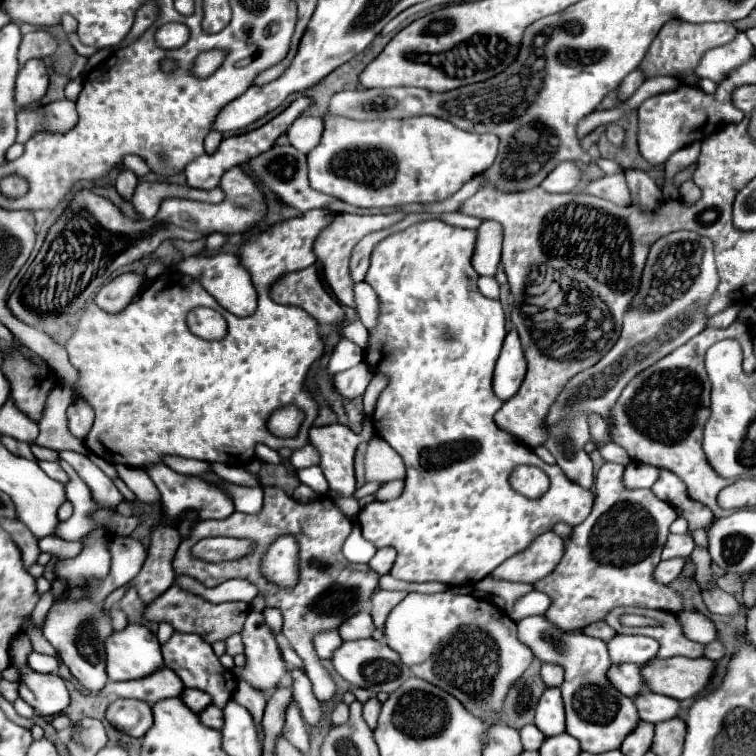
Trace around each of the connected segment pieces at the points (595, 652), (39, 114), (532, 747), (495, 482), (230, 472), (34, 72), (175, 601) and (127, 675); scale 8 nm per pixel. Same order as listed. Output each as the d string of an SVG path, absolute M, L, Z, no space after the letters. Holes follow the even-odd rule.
M545 615L523 617L521 621L517 621L517 627L517 639L521 639L521 643L525 643L537 659L541 659L543 663L561 665L565 671L561 693L567 713L567 733L579 739L583 751L589 753L619 749L623 739L637 727L641 719L635 701L621 695L621 691L617 691L607 679L607 671L611 667L607 643L581 631L563 631L557 625L549 623Z
M66 98L43 105L35 111L19 111L19 115L17 115L17 143L23 145L37 131L65 133L75 123L77 123L75 102Z
M525 725L519 733L521 733L521 741L523 741L525 749L529 749L529 751L539 751L541 749L541 743L545 741L545 735L535 725Z
M425 221L425 223L417 223L407 227L401 233L393 233L387 239L383 239L373 255L371 255L371 267L367 273L367 283L377 291L379 303L381 303L381 315L379 315L379 325L369 331L369 349L379 349L383 353L383 361L367 361L371 365L373 371L383 373L389 377L389 385L381 391L377 405L375 405L375 413L373 413L373 427L377 431L377 435L381 435L403 459L405 467L407 467L407 477L405 477L405 487L403 493L393 499L393 501L373 501L369 505L365 505L359 515L357 521L361 525L363 537L367 541L371 541L375 547L393 547L397 551L397 559L393 563L391 575L395 579L403 579L403 581L415 581L415 583L423 583L423 581L439 581L451 587L461 587L461 585L473 585L477 581L481 581L483 577L491 575L491 571L495 567L499 567L501 561L525 551L539 535L553 531L555 523L567 523L571 527L583 523L587 519L587 515L591 513L591 505L593 505L593 495L591 491L575 485L573 481L569 481L561 469L557 465L547 465L545 461L541 461L533 449L529 449L525 443L521 443L519 439L515 439L513 435L509 435L507 431L501 431L495 421L493 415L499 411L499 407L503 405L501 399L495 397L493 389L491 389L491 379L493 379L493 367L495 361L499 357L503 339L507 335L505 331L505 313L503 313L503 305L495 299L487 299L485 295L479 293L477 289L477 279L479 275L473 271L471 265L471 255L473 255L473 247L475 247L475 231L471 229L459 229L459 227L451 227L445 225L441 221ZM517 465L535 465L539 469L543 469L547 473L547 477L551 479L551 487L549 491L539 497L539 499L527 499L523 495L519 495L511 485L509 485L509 475Z
M215 463L215 465L213 465L213 471L215 471L221 479L225 479L225 481L229 481L229 483L251 485L251 487L259 487L259 485L261 485L261 481L259 481L257 475L253 475L253 473L249 473L249 471L241 469L241 467L227 467L227 465L223 465L223 463Z
M29 59L17 75L17 87L15 87L17 105L39 101L45 95L47 85L49 85L47 65L41 59Z
M173 585L173 587L169 587L169 591L165 591L165 595L159 595L157 599L153 599L153 603L145 605L143 617L153 623L167 621L179 633L195 633L201 639L205 639L207 643L215 643L215 641L225 641L233 633L241 633L245 617L247 617L247 609L249 609L247 603L213 605L193 593L179 589L179 585Z
M127 625L123 631L113 633L105 649L111 681L141 679L165 667L161 645L145 625Z

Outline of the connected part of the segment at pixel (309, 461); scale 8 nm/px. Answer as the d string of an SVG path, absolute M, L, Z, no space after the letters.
M307 441L303 449L297 449L293 451L291 457L289 457L289 463L295 467L295 469L303 469L303 467L311 467L311 465L317 465L319 463L319 455L317 455L317 449Z

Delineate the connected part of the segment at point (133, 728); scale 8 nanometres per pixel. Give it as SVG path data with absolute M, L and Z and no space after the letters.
M115 699L107 709L107 719L113 727L131 737L143 737L153 725L149 703L137 699Z

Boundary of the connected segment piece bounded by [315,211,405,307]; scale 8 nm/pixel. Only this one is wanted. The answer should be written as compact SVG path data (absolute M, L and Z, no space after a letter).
M403 211L397 213L389 213L389 215L337 215L337 219L333 221L333 225L329 225L315 241L315 255L323 265L323 273L325 279L329 283L329 287L333 289L333 293L337 297L341 297L341 303L347 307L357 307L355 299L353 299L353 279L349 275L349 257L353 247L361 241L361 237L365 237L367 233L373 231L381 231L387 229L391 225L395 225L397 221L401 221L405 217Z

